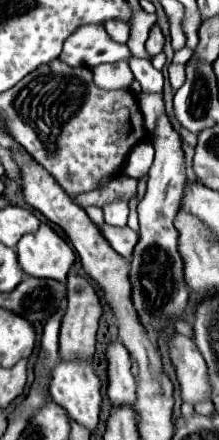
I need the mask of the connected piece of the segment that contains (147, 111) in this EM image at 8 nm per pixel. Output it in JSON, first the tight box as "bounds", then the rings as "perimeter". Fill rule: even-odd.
{"bounds":[137,93,163,139],"perimeter":[[[139,93],[137,95],[137,101],[139,101],[139,107],[145,115],[145,121],[147,121],[147,129],[149,129],[149,135],[153,139],[153,129],[155,129],[155,119],[157,115],[161,115],[163,111],[163,97],[161,93]]]}

